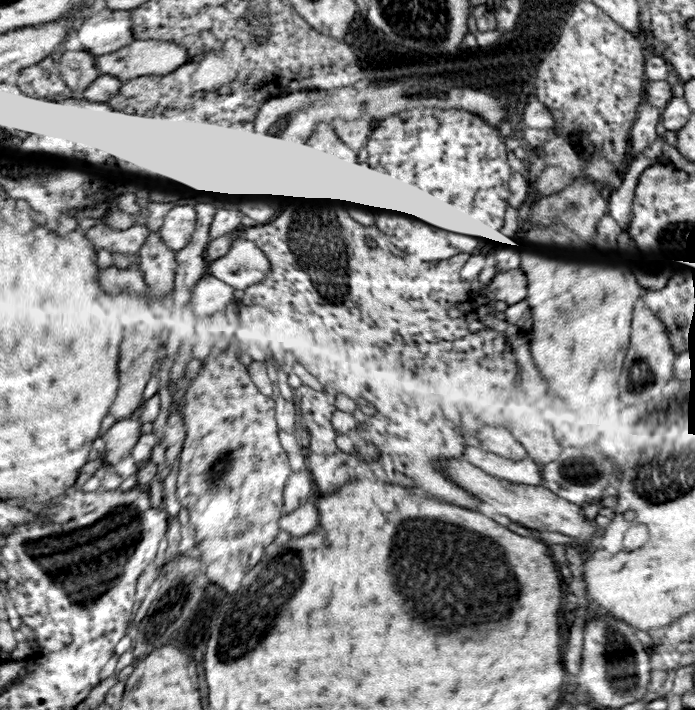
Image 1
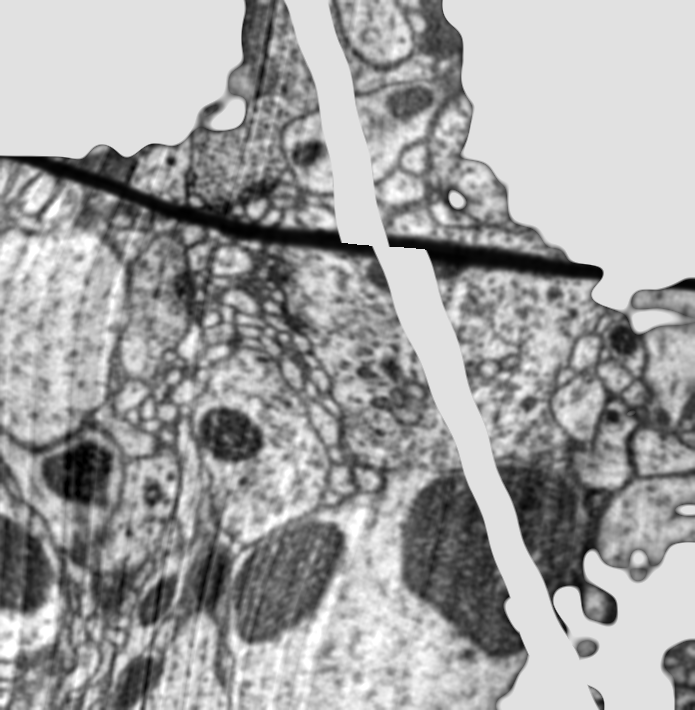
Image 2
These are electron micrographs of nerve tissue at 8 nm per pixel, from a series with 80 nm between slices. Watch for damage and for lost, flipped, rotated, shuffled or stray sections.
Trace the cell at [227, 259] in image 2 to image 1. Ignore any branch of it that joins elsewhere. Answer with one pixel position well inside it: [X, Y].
[210, 295]

